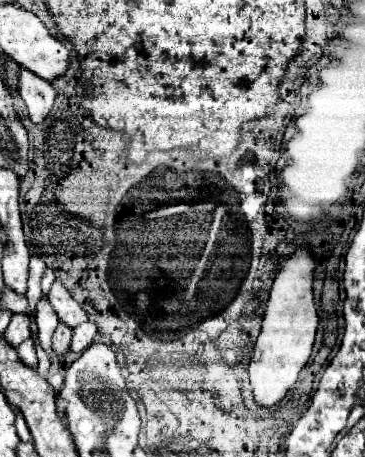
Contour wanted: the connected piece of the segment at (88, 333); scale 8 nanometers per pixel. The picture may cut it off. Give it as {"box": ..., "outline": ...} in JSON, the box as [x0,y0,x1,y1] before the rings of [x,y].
{"box":[71,321,97,353],"outline":[[[91,321],[81,323],[79,327],[75,327],[73,329],[73,339],[71,339],[71,351],[83,353],[93,343],[95,333],[97,333],[97,327]]]}

